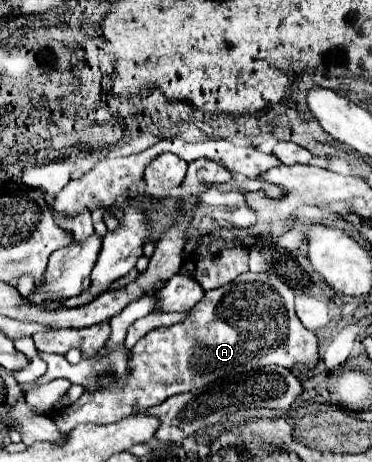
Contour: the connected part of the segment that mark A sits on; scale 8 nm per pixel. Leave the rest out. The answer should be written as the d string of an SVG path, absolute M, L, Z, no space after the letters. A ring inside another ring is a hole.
M245 272L235 282L205 292L185 320L147 332L131 350L127 382L115 382L111 390L83 392L77 402L55 414L55 424L63 434L69 434L81 422L111 424L135 410L157 406L175 394L203 388L221 376L269 364L279 364L295 374L309 372L317 364L317 338L297 318L293 292L283 280Z

